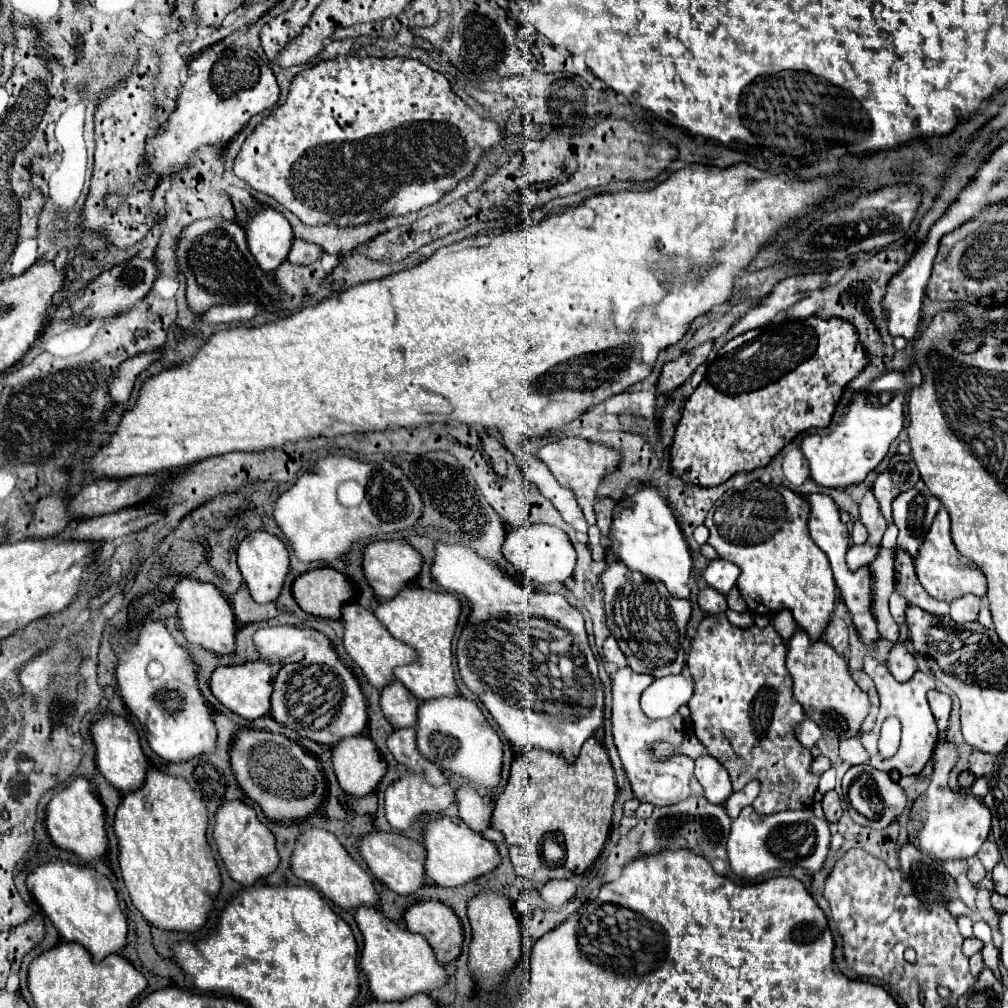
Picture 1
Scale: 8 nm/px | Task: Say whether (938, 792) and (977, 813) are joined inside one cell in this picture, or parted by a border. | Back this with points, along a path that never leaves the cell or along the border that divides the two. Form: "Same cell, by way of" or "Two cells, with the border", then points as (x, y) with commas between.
Same cell, by way of (957, 804)

